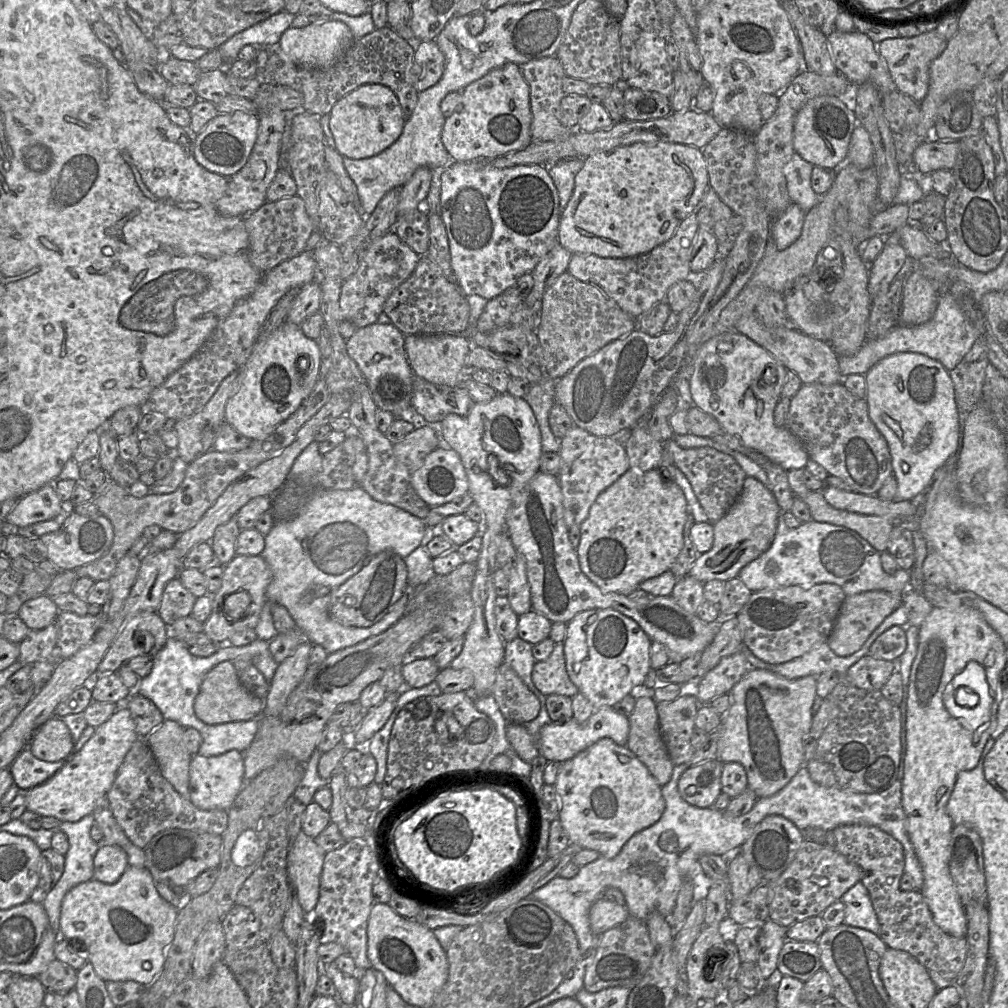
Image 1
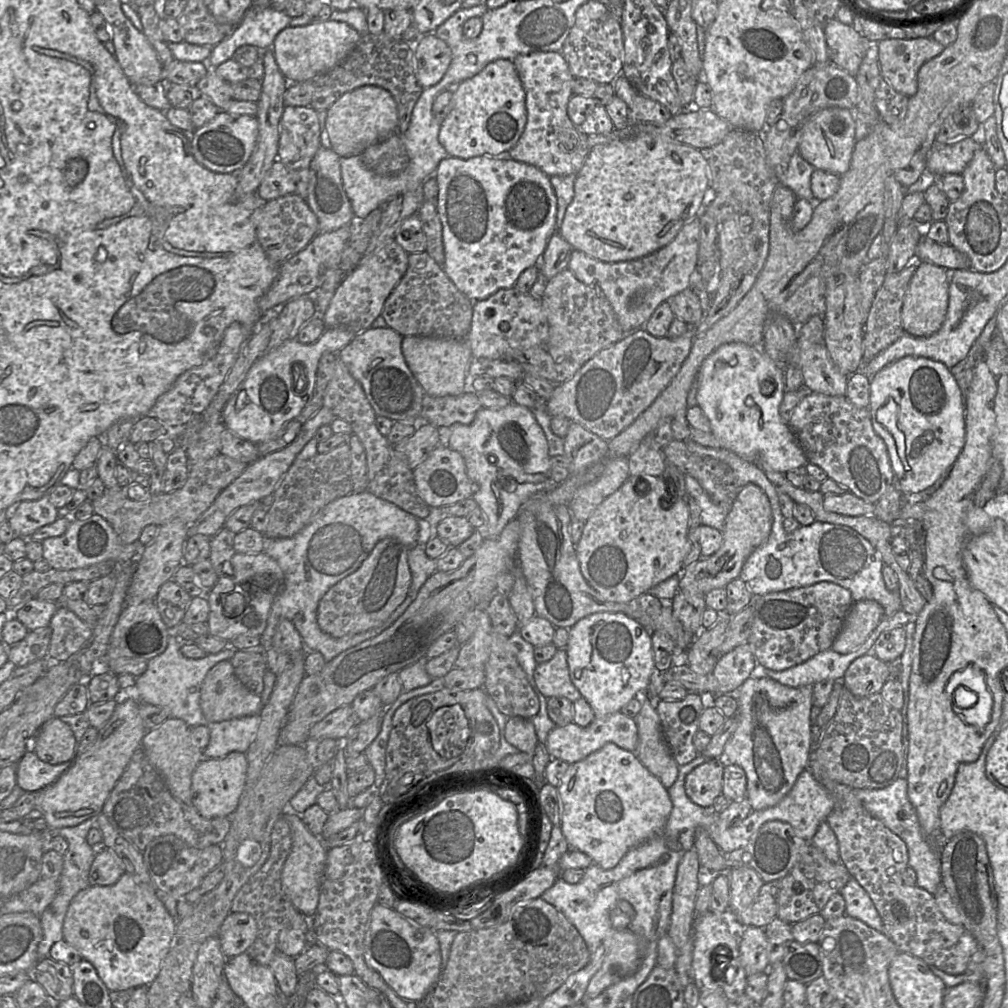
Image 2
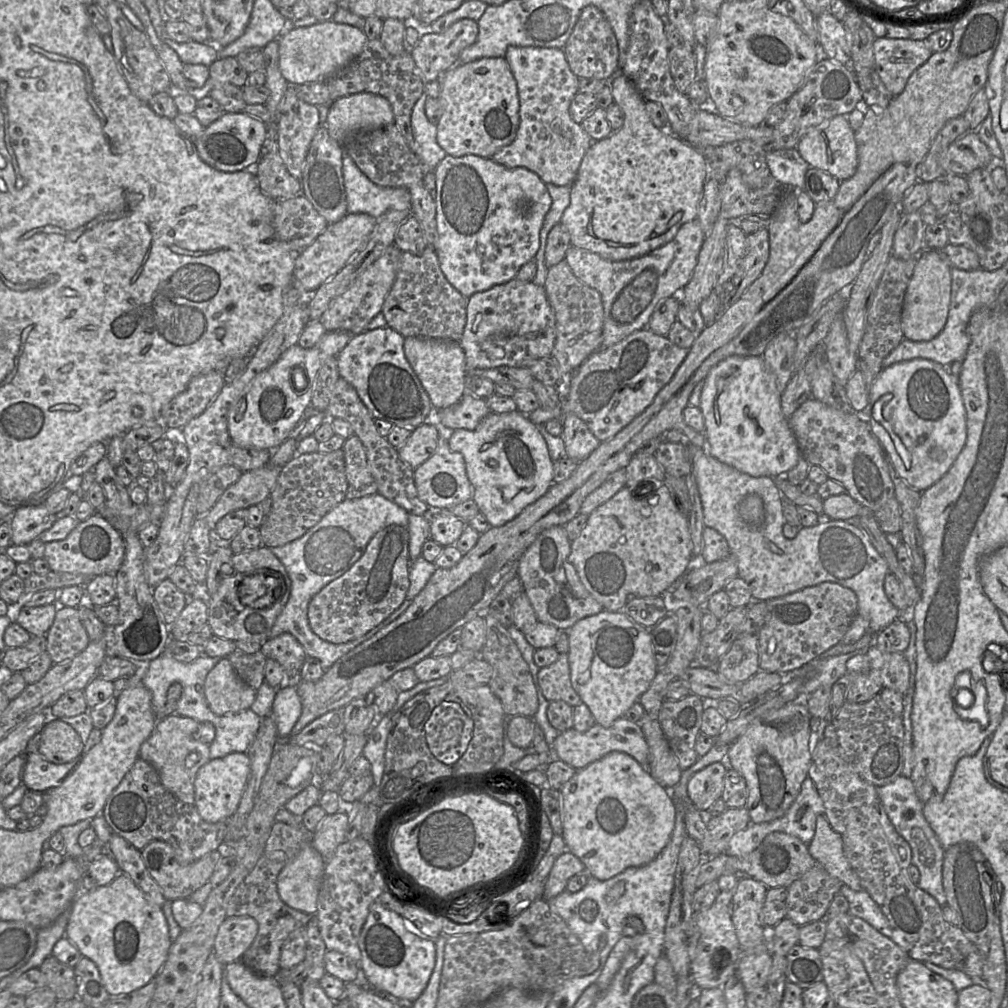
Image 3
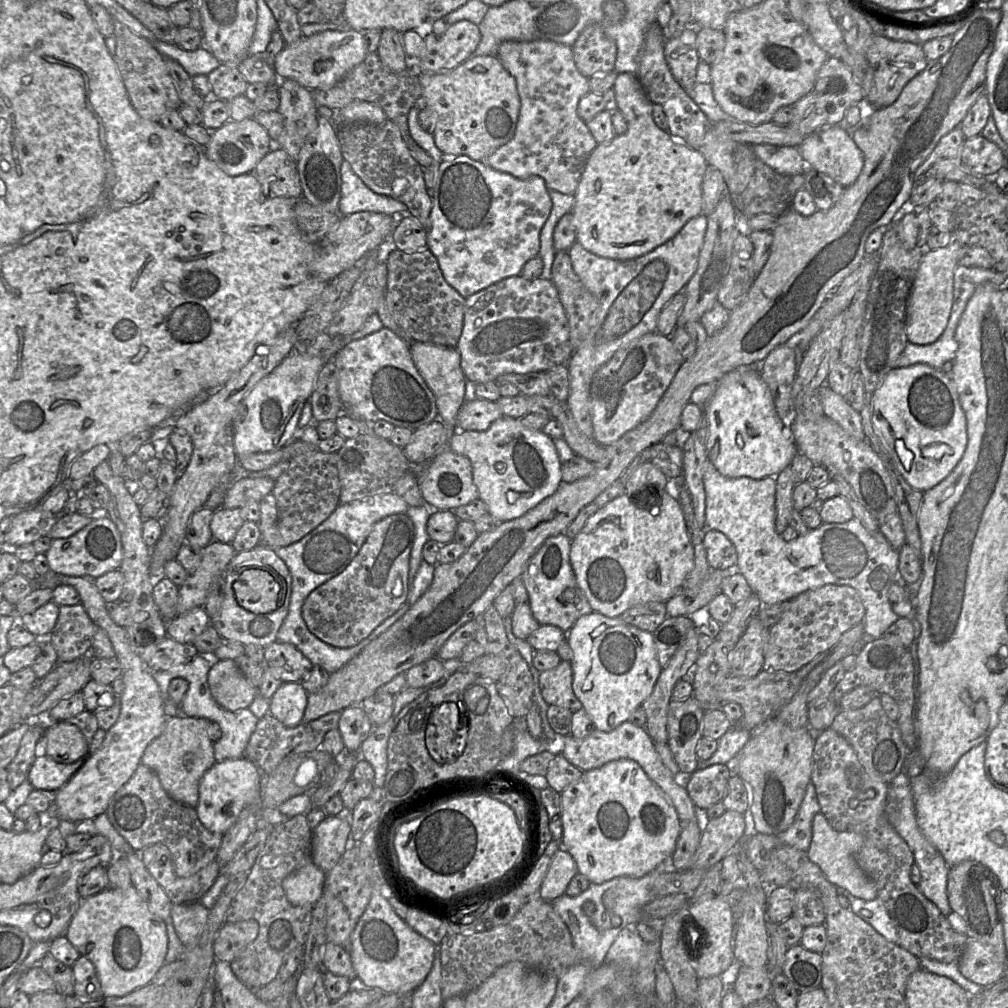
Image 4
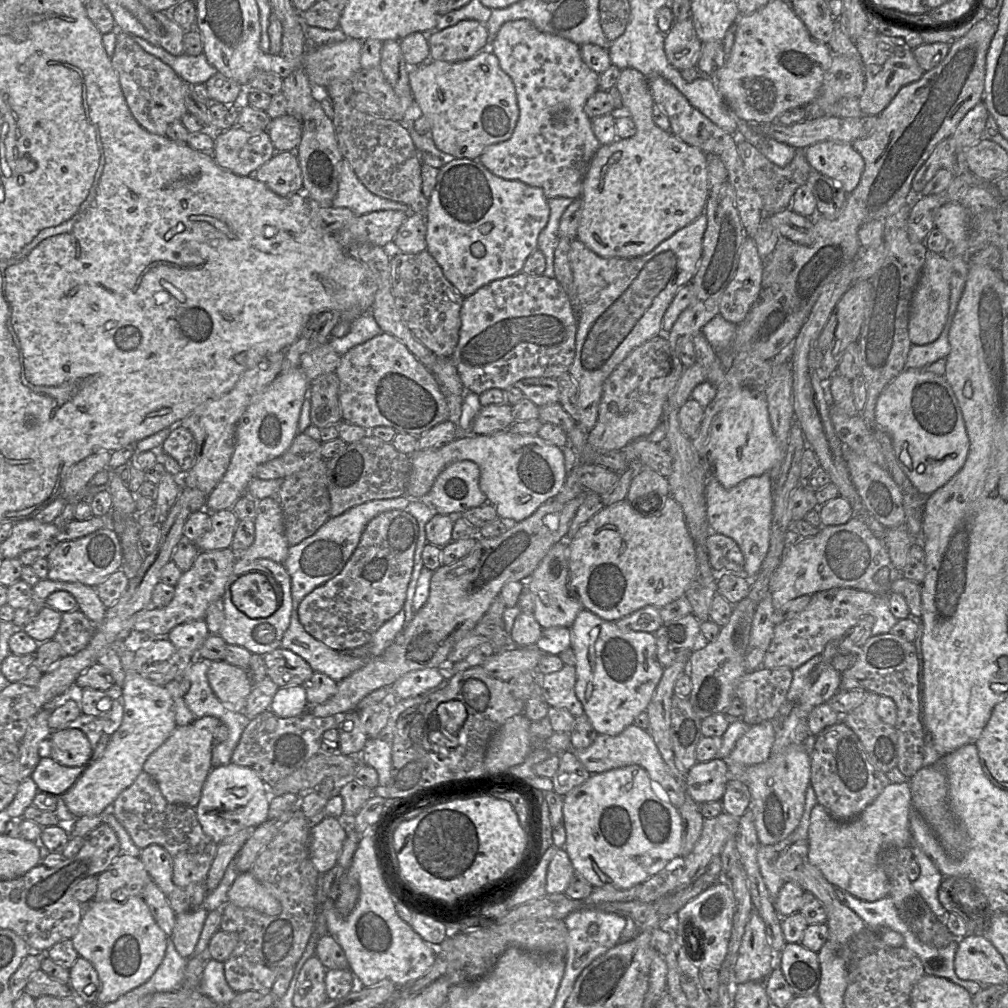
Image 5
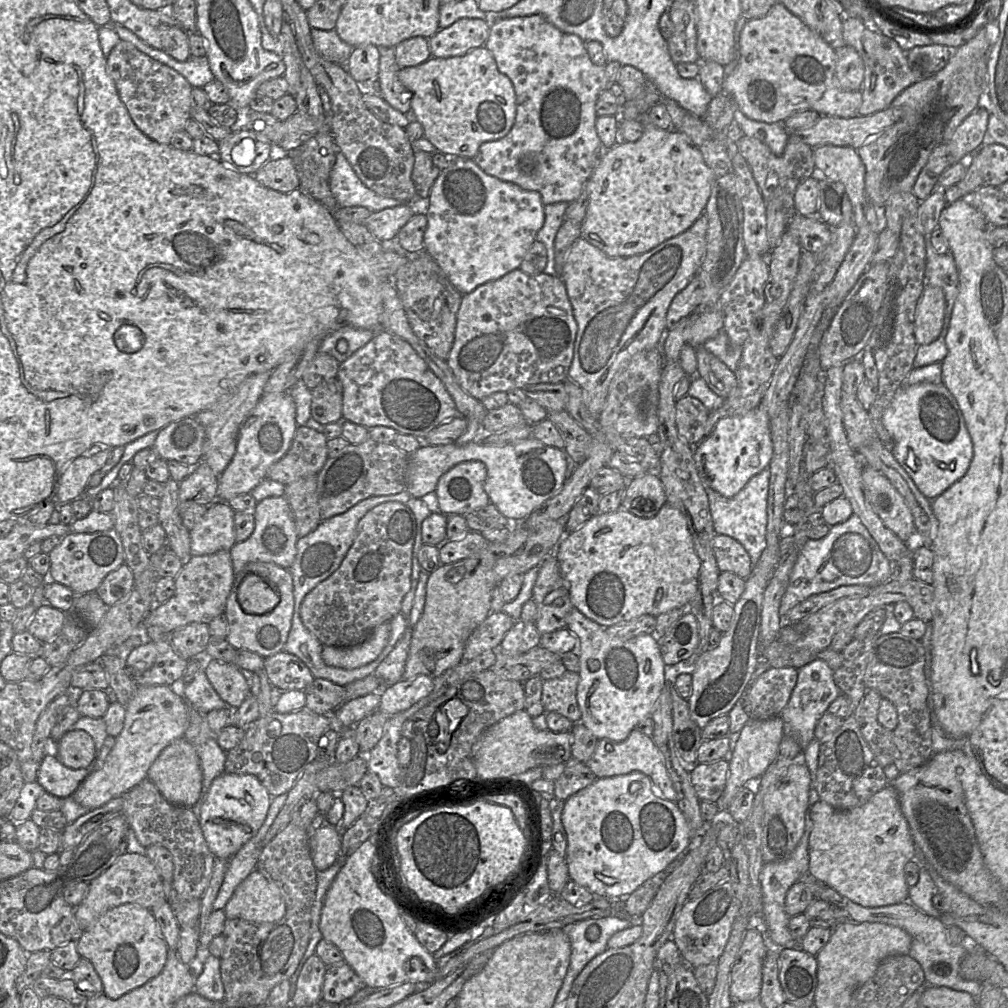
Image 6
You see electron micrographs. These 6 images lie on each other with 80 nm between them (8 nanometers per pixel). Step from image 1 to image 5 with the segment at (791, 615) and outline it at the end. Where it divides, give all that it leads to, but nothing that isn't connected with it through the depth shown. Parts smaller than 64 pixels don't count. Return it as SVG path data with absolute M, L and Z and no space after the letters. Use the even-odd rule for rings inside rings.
M831 588L812 594L804 610L775 626L762 666L794 670L814 656L821 655L830 641L839 639L865 615L871 614L875 601L876 597L872 593L854 588Z

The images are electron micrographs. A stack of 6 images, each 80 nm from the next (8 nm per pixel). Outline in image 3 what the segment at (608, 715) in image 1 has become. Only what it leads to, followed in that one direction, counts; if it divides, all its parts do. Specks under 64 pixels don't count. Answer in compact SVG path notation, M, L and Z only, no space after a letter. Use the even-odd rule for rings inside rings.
M624 717L619 718L607 728L596 723L586 732L578 732L571 728L559 733L552 745L553 756L562 760L576 771L615 751L628 754L641 766L648 769L649 747L643 731L638 724L630 722Z

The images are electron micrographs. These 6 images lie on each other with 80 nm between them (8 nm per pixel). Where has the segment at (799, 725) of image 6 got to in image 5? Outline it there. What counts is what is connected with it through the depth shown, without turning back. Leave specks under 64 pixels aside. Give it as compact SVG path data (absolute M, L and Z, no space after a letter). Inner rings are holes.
M816 655L793 670L793 680L786 699L798 704L807 713L827 703L840 689L841 673L831 665L825 666L816 681L810 679L811 671L821 661L821 655Z

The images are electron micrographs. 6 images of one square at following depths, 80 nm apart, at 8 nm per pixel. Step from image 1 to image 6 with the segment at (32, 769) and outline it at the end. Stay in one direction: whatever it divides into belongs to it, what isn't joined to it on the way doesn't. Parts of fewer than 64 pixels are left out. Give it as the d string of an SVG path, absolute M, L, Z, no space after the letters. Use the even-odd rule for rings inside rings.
M51 751L46 753L40 763L36 781L46 792L66 798L71 796L83 780L96 769L97 762L86 768L68 768L57 759L55 752Z

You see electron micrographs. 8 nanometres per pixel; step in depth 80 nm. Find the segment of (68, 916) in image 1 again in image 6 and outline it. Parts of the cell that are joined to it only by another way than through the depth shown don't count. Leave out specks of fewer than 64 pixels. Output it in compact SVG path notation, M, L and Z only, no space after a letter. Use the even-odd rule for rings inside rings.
M133 903L114 907L76 939L81 958L88 959L100 976L103 993L117 1000L156 977L163 969L168 946L151 910Z

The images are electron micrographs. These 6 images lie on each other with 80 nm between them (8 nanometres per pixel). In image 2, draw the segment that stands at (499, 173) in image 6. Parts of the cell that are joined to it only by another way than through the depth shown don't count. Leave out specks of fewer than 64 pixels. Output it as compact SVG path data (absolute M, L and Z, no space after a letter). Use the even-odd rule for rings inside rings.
M535 52L518 55L513 64L526 94L527 122L520 139L507 153L508 158L533 165L548 176L577 175L590 148L588 135L567 114L574 80L568 63L561 52Z

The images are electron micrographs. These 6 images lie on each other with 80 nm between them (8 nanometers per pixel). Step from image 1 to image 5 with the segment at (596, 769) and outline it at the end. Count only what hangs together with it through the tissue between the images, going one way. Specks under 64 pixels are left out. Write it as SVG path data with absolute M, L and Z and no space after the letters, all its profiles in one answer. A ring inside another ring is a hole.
M629 765L591 774L582 784L563 796L563 820L566 851L575 873L593 888L613 887L629 890L660 871L676 868L681 860L683 826L679 810L653 792L648 773L638 765Z

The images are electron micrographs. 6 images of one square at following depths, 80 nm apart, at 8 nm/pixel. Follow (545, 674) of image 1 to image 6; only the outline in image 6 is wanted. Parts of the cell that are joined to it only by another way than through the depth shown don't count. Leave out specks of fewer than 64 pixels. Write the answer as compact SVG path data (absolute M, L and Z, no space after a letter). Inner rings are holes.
M566 671L562 676L544 680L542 703L545 712L559 713L573 723L581 720L581 711L577 702L579 674Z

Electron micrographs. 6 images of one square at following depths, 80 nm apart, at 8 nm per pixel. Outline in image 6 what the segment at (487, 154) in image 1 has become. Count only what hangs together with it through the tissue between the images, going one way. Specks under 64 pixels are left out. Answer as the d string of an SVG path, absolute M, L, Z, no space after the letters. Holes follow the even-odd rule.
M485 46L462 56L431 57L420 65L400 69L398 78L410 93L411 118L423 126L424 137L444 155L473 159L482 143L503 138L514 124L514 86L498 70Z

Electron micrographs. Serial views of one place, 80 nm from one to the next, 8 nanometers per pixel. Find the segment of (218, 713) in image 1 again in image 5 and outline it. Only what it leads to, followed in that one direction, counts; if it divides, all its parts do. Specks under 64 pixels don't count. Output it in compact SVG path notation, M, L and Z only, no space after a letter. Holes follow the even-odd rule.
M224 660L211 661L207 678L216 697L234 711L243 711L253 688L249 671Z

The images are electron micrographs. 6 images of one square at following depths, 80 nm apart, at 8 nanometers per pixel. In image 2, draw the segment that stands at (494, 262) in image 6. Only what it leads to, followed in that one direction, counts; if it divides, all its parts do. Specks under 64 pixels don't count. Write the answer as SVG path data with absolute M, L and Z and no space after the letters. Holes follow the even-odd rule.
M448 156L440 161L434 173L434 177L438 184L437 213L442 224L445 254L445 261L442 269L456 288L469 300L484 300L500 289L512 288L525 269L531 266L538 266L538 262L546 249L548 240L553 235L552 231L556 223L557 197L548 175L533 165L512 160L508 158L508 156L476 156L469 159Z

